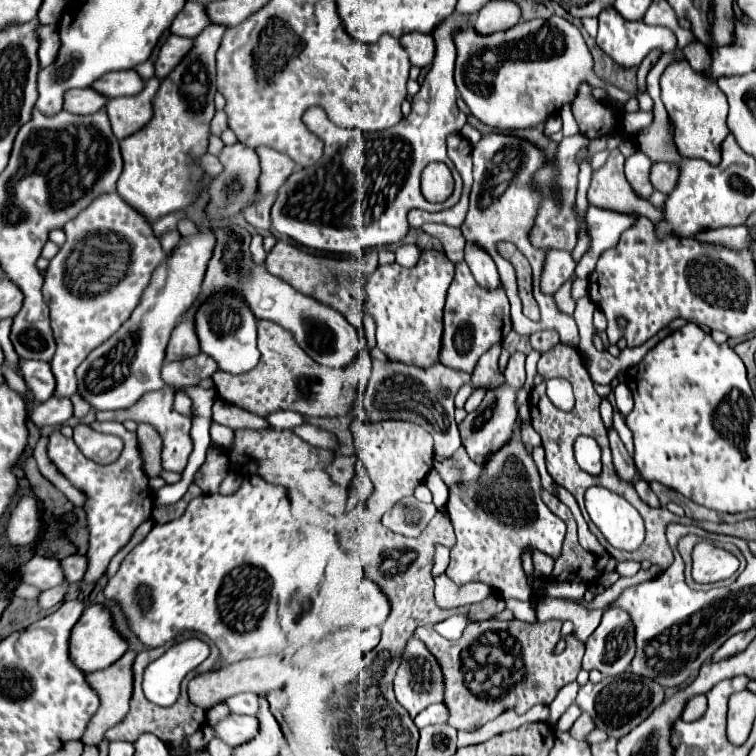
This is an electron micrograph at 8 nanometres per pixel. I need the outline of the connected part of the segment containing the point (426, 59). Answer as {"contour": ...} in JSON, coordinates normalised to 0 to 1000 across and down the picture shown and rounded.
{"contour":[[[534,44],[529,49],[532,62],[540,67],[542,73],[542,83],[550,89],[563,89],[571,83],[574,73],[577,73],[577,54],[569,44]]]}

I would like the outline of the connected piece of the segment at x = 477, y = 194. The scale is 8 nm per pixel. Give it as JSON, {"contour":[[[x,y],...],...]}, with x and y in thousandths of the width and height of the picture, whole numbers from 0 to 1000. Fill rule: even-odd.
{"contour":[[[643,176],[627,194],[627,247],[622,255],[622,279],[616,284],[616,292],[611,295],[611,308],[616,319],[630,319],[638,324],[653,343],[661,369],[669,380],[669,390],[675,396],[675,419],[677,419],[677,438],[688,443],[704,443],[717,435],[733,435],[741,440],[741,448],[746,456],[754,456],[765,462],[767,443],[762,425],[743,414],[733,398],[733,390],[720,390],[714,382],[714,366],[720,358],[720,345],[725,337],[725,329],[712,329],[701,321],[701,306],[709,292],[709,284],[714,279],[714,271],[720,269],[722,258],[717,258],[714,250],[709,250],[706,231],[712,224],[717,224],[725,216],[725,208],[717,197],[712,197],[704,187],[683,181],[683,179],[667,179],[667,176]],[[661,319],[672,319],[688,327],[688,335],[701,345],[704,361],[706,361],[706,393],[714,403],[714,427],[701,425],[690,414],[690,398],[685,393],[685,374],[683,374],[683,358],[680,351],[667,343],[656,324]]]}

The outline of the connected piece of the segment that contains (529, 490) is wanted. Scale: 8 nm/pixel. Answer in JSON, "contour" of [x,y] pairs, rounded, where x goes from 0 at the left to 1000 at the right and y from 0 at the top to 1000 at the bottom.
{"contour":[[[685,570],[677,589],[672,589],[672,594],[667,597],[659,597],[656,607],[651,604],[648,610],[638,618],[635,631],[624,636],[606,634],[598,618],[593,618],[593,607],[577,607],[574,612],[577,623],[585,628],[587,639],[595,647],[590,673],[606,713],[595,726],[595,747],[590,753],[590,761],[603,774],[638,769],[664,782],[667,792],[683,790],[696,795],[701,792],[701,776],[688,745],[688,724],[709,724],[728,737],[735,737],[741,734],[749,694],[717,665],[714,628],[704,602],[688,583]]]}

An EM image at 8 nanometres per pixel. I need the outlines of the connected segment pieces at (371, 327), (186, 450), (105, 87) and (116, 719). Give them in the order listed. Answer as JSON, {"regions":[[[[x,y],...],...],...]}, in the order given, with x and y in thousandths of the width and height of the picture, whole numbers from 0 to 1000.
{"regions":[[[[483,417],[480,423],[481,437],[484,442],[487,462],[495,462],[497,456],[496,448],[496,427],[489,417]]],[[[201,517],[201,520],[190,522],[172,541],[127,544],[127,557],[156,557],[156,560],[164,560],[164,557],[175,554],[180,560],[201,562],[214,578],[214,620],[222,620],[222,623],[230,623],[230,626],[241,626],[246,612],[249,612],[249,602],[254,599],[254,578],[251,578],[254,554],[246,552],[246,549],[238,549],[228,538],[228,533],[230,533],[230,517]]],[[[172,91],[172,94],[143,97],[138,99],[138,104],[132,104],[132,110],[124,110],[122,115],[135,126],[146,126],[148,131],[161,126],[183,126],[190,118],[190,110],[193,107],[177,91]]],[[[169,861],[164,869],[159,869],[146,882],[119,890],[116,901],[127,914],[132,914],[132,940],[122,948],[122,956],[116,959],[116,967],[111,970],[111,983],[127,985],[135,980],[138,970],[156,959],[167,946],[177,914],[177,890],[175,880],[183,861]]]]}

